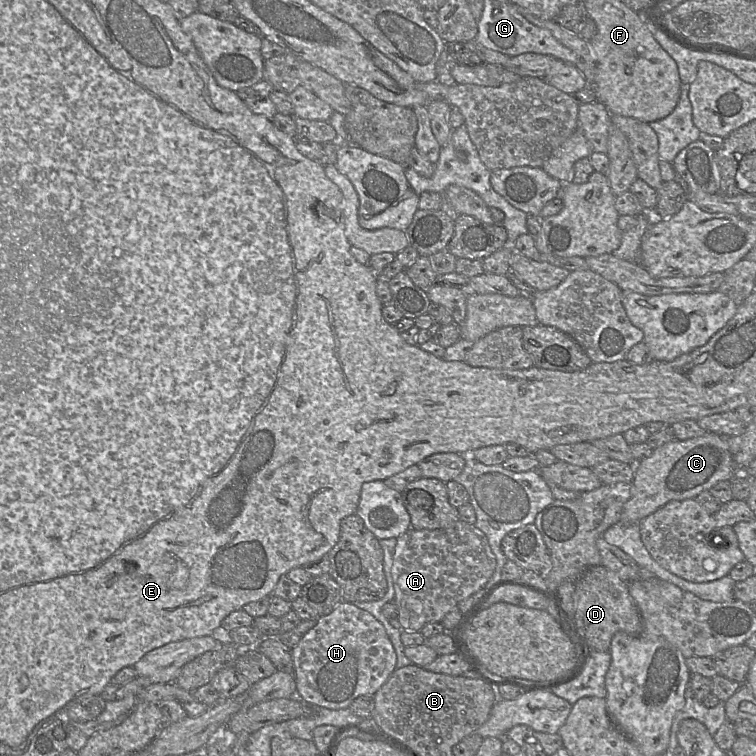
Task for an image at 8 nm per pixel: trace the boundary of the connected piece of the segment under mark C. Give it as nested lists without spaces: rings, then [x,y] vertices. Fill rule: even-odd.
[[[707,432],[688,440],[675,439],[653,450],[652,454],[636,462],[631,482],[631,496],[624,504],[618,523],[639,524],[670,501],[694,499],[717,483],[736,476],[736,466],[728,446],[728,438]]]

